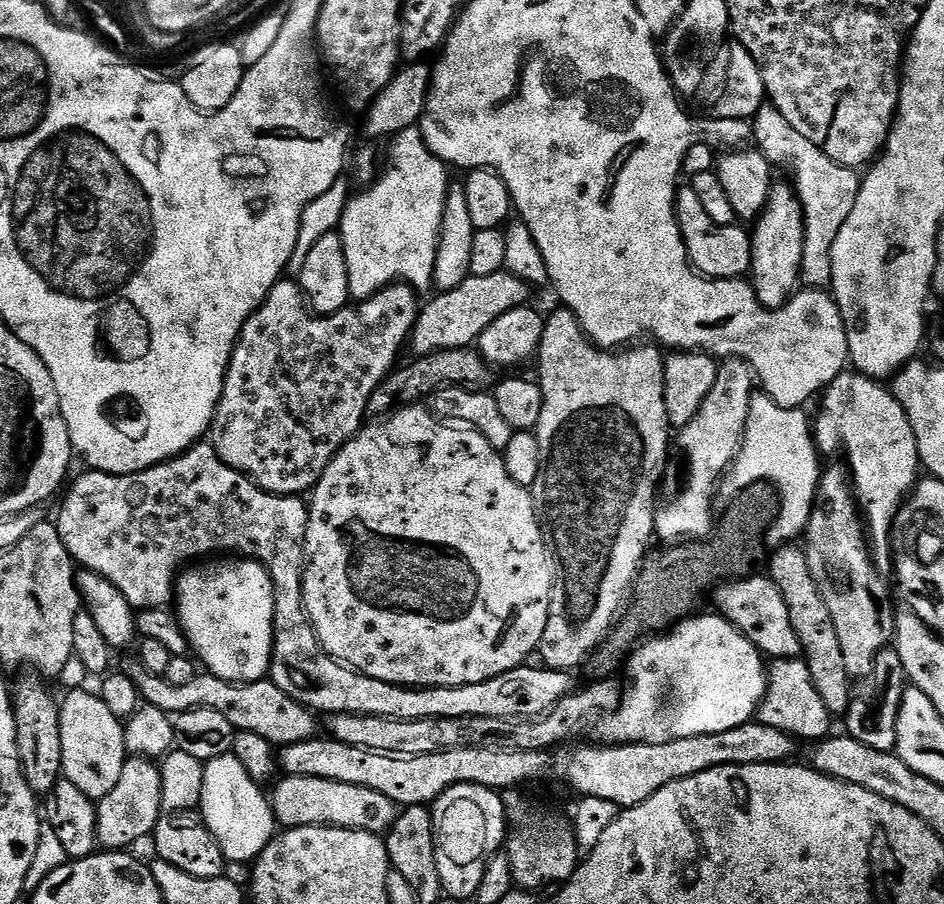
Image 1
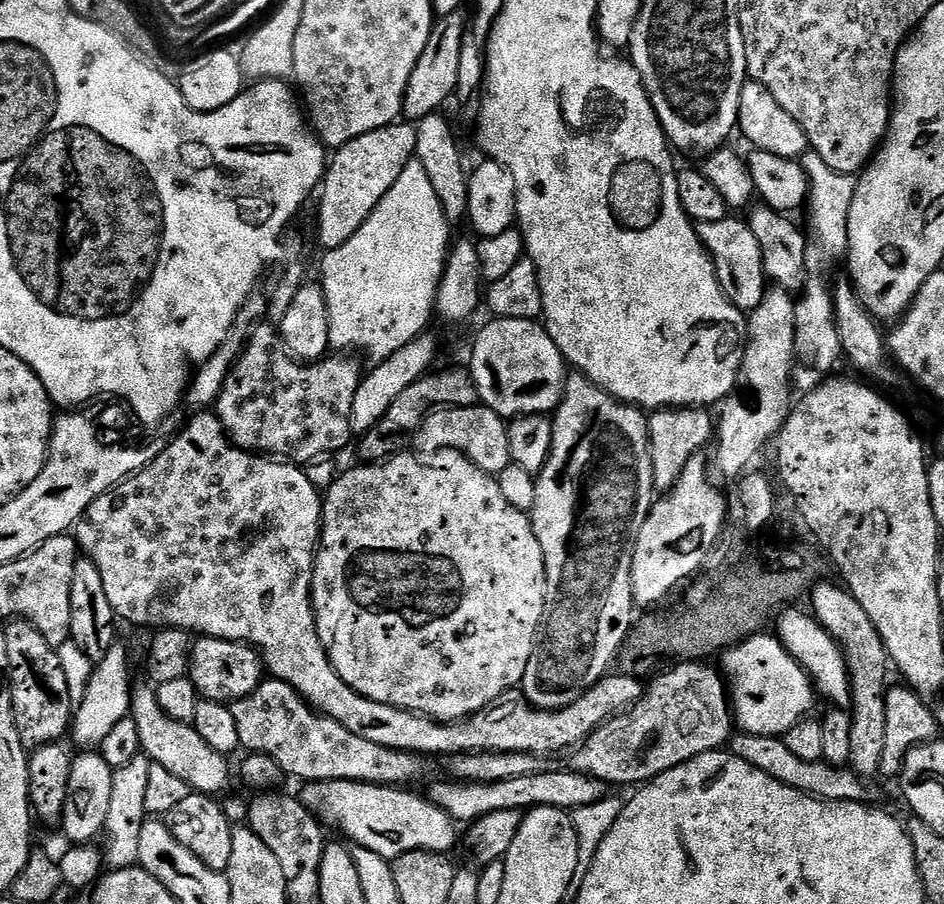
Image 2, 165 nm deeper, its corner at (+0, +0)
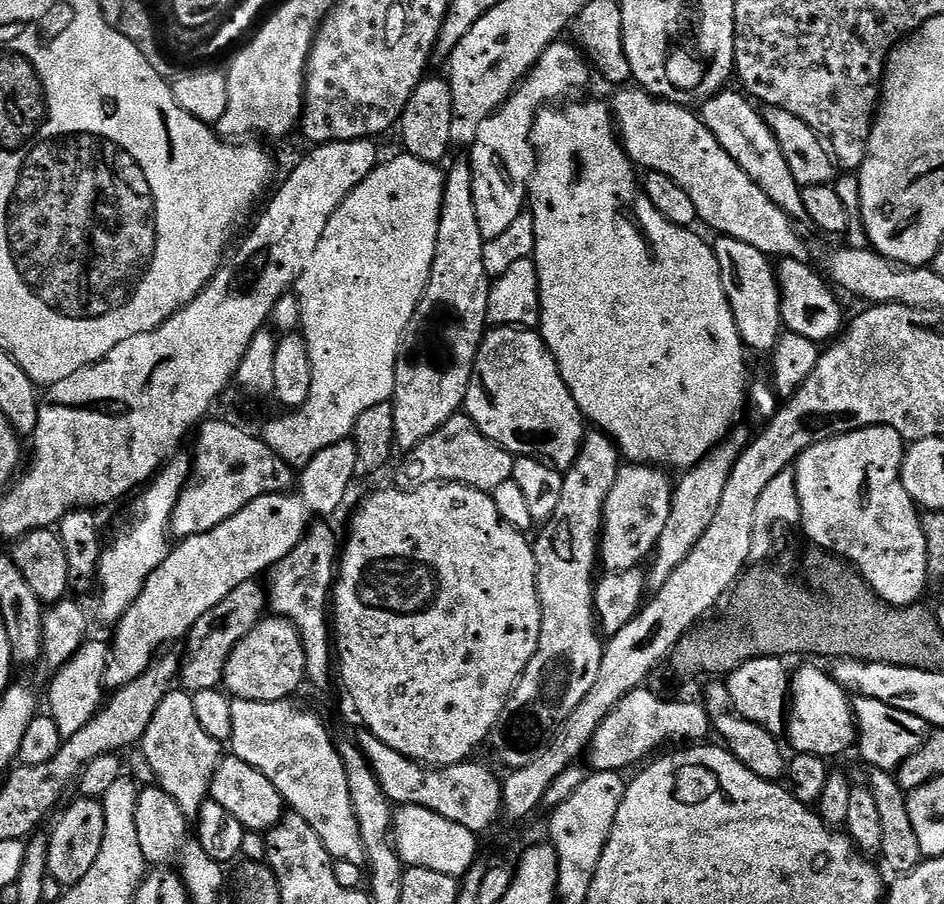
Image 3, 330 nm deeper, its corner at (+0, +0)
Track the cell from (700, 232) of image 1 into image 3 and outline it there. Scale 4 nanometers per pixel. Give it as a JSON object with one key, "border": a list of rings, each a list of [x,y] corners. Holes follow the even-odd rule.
{"border":[[[720,236],[714,244],[716,261],[726,298],[732,307],[736,329],[745,349],[771,353],[782,331],[780,318],[780,285],[776,282],[774,264],[754,246],[738,238]]]}

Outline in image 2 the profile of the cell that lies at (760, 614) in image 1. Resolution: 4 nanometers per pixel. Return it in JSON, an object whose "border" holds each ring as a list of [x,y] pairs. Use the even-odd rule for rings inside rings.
{"border":[[[788,606],[775,617],[774,629],[784,649],[802,666],[802,670],[812,681],[815,691],[829,701],[829,705],[847,709],[852,703],[852,683],[848,677],[848,664],[844,661],[844,651],[833,640],[832,635],[818,623],[816,617],[797,606]]]}

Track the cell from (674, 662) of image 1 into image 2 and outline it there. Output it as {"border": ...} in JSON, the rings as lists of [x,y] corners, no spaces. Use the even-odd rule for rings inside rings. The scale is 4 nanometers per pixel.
{"border":[[[761,634],[741,640],[723,653],[722,660],[722,672],[730,689],[734,724],[740,732],[783,737],[811,713],[808,711],[812,703],[818,700],[812,681],[775,635]]]}

